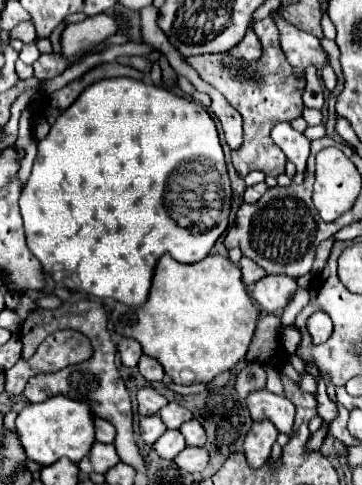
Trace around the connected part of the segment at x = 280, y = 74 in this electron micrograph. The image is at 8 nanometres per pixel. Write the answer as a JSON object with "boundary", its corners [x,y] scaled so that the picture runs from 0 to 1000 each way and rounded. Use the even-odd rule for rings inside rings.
{"boundary":[[[751,37],[707,45],[702,66],[713,70],[729,111],[718,124],[680,132],[641,120],[630,107],[564,111],[519,120],[519,132],[552,153],[564,169],[591,177],[619,194],[619,202],[669,235],[674,247],[674,301],[641,313],[641,338],[663,367],[680,367],[696,351],[724,351],[740,363],[773,363],[790,351],[790,318],[746,289],[746,268],[768,252],[801,252],[834,235],[834,190],[845,169],[807,157],[807,136],[773,103],[773,66]]]}

